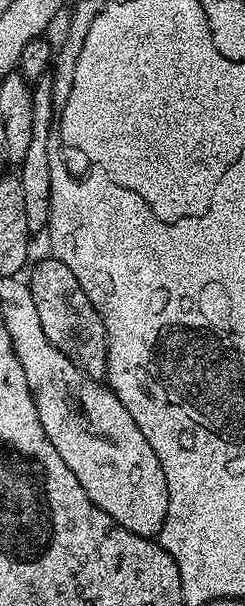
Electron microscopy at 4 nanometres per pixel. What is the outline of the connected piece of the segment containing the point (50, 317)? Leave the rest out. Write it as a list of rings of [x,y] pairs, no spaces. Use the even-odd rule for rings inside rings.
[[[45,256],[36,267],[31,267],[32,275],[26,278],[28,291],[34,296],[34,308],[38,308],[38,320],[42,320],[42,332],[46,332],[46,340],[58,348],[86,376],[97,380],[108,373],[108,337],[102,324],[102,316],[90,304],[90,296],[82,292],[82,284],[78,284],[74,272],[62,264],[62,260]]]

